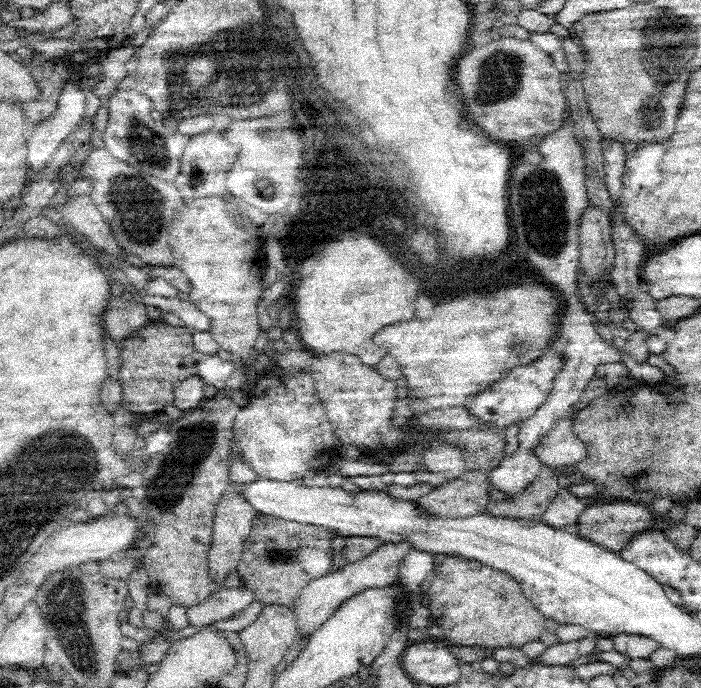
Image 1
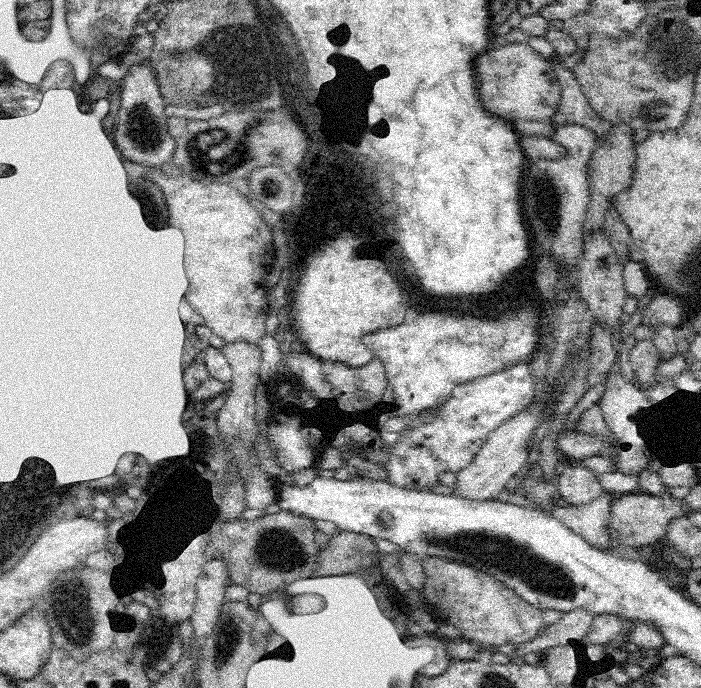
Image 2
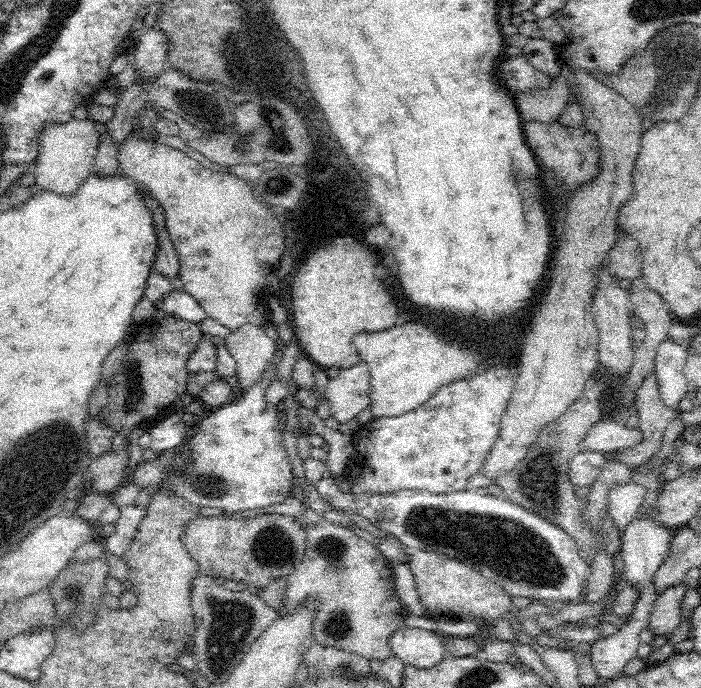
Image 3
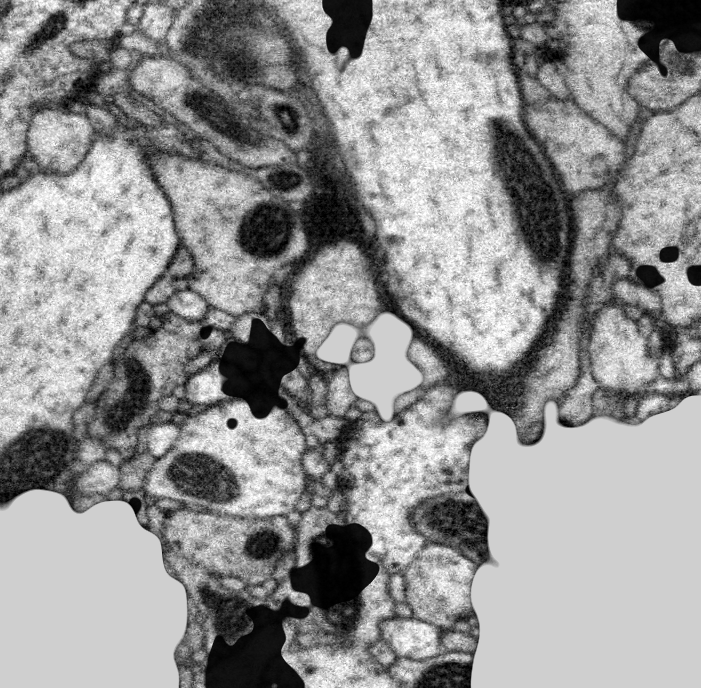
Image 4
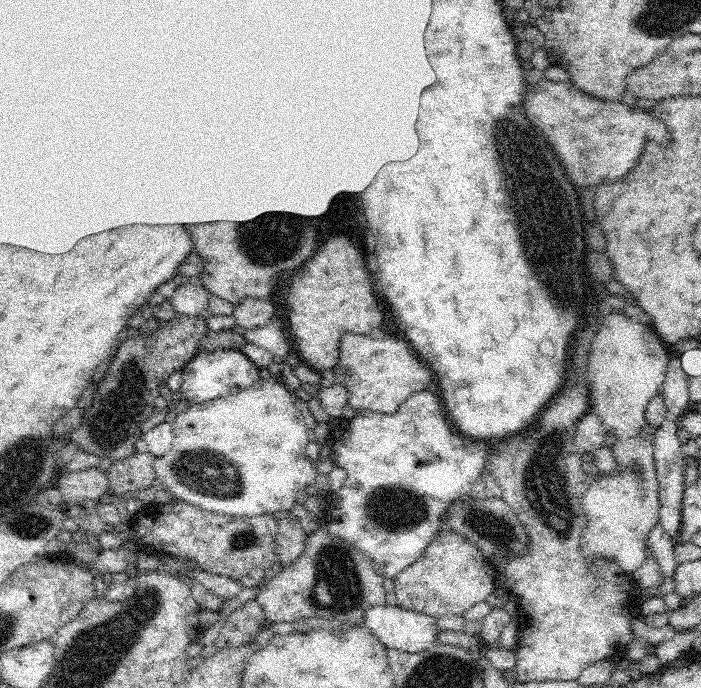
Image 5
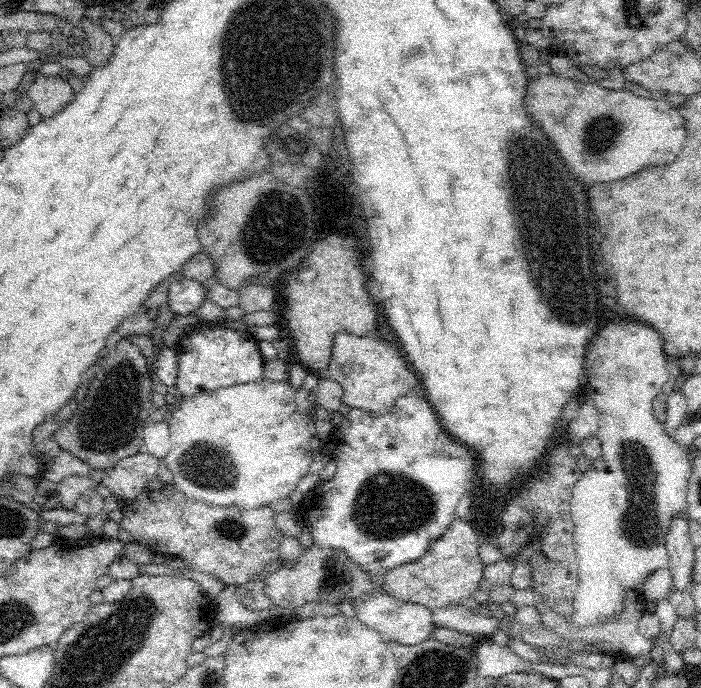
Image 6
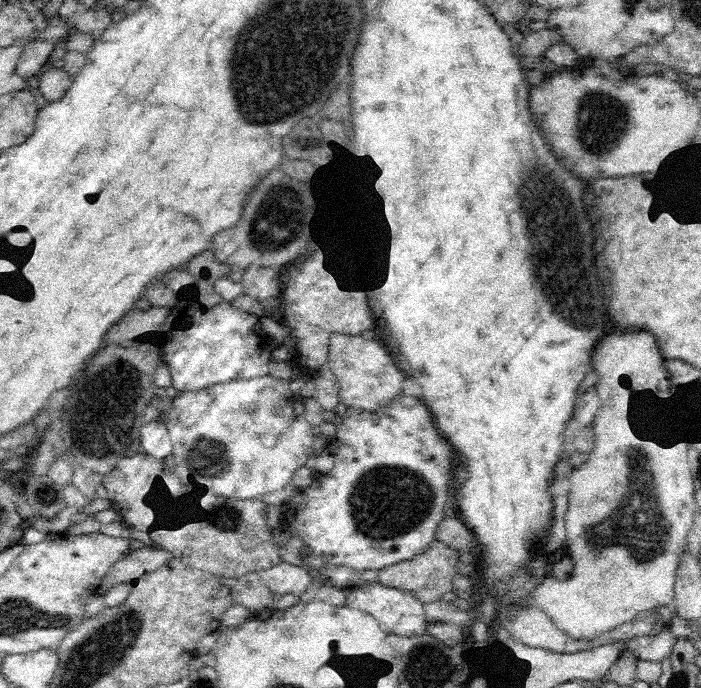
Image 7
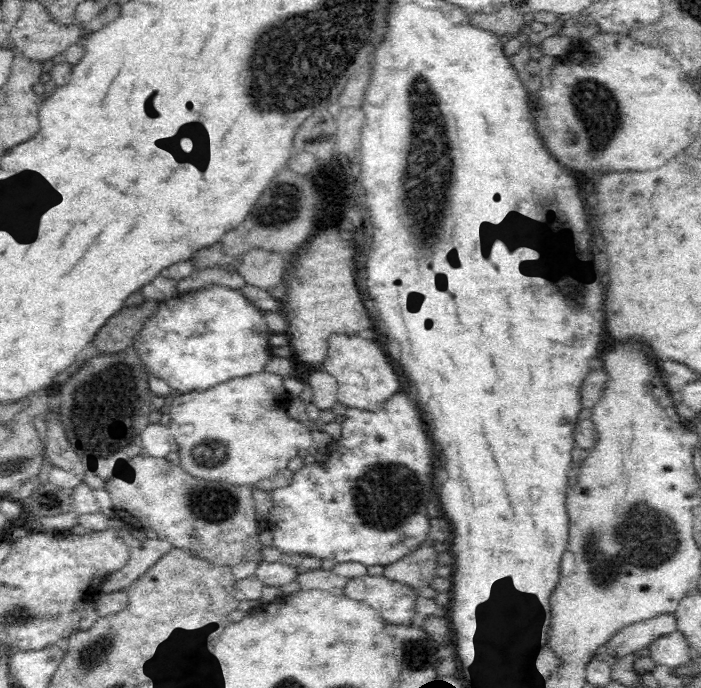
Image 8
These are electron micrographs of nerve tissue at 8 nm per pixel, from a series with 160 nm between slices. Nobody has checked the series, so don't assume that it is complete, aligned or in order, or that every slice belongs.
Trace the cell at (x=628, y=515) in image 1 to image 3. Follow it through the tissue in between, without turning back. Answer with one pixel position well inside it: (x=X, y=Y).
(x=680, y=499)

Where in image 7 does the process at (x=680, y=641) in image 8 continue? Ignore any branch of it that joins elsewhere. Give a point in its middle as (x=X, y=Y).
(x=658, y=648)

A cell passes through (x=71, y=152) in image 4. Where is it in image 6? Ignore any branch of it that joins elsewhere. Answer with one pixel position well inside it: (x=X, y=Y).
(x=49, y=94)

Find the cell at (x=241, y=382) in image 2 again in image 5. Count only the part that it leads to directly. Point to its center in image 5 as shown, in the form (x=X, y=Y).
(x=251, y=313)

